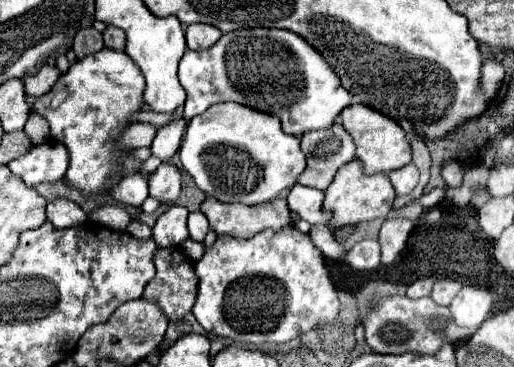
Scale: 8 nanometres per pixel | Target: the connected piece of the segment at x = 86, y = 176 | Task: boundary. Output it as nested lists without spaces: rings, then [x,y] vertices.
[[[102,48],[100,52],[94,52],[94,54],[86,56],[84,60],[78,60],[76,64],[72,64],[70,70],[58,78],[58,82],[54,84],[54,88],[48,94],[36,98],[34,110],[48,120],[50,138],[64,144],[70,152],[70,166],[66,172],[66,180],[70,186],[82,190],[86,196],[102,194],[104,184],[106,184],[108,176],[112,174],[114,164],[122,162],[124,174],[142,170],[142,162],[134,162],[130,150],[128,152],[114,150],[118,134],[130,124],[130,116],[142,108],[142,94],[144,94],[144,76],[142,76],[140,68],[136,68],[134,60],[126,52]]]

